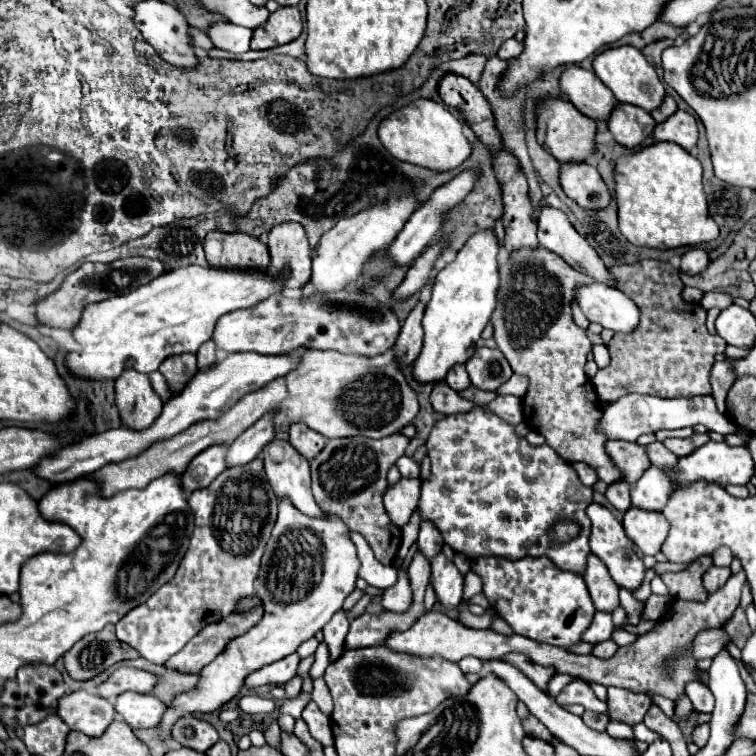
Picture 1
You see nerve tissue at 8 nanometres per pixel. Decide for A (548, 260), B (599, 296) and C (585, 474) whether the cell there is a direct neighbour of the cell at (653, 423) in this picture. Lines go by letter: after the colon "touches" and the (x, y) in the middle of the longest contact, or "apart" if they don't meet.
A: touches (598, 424)
B: apart
C: apart

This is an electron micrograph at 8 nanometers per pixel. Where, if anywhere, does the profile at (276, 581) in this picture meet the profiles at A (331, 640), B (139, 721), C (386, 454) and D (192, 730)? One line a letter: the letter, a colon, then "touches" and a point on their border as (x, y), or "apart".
A: touches (330, 618)
B: touches (160, 716)
C: touches (340, 520)
D: touches (175, 722)

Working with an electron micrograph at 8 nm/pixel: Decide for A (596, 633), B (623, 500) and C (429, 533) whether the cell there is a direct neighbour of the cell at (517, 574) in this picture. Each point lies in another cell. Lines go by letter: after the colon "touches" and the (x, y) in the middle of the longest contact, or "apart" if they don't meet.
A: touches (587, 627)
B: apart
C: apart

